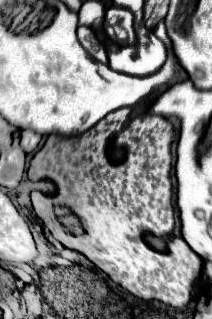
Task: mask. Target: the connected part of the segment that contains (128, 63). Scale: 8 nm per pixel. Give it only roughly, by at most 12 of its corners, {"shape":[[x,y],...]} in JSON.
{"shape":[[155,35],[127,53],[109,51],[109,67],[125,75],[151,75],[165,63]]}

